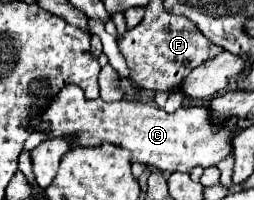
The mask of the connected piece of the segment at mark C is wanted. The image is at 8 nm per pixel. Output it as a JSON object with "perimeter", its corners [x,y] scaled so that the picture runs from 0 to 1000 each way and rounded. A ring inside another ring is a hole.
{"perimeter":[[[268,420],[252,430],[205,500],[197,530],[181,530],[173,570],[157,570],[150,620],[181,610],[189,640],[173,650],[189,680],[205,690],[236,690],[236,680],[276,680],[283,690],[283,730],[378,730],[402,710],[433,710],[457,730],[480,730],[496,750],[512,750],[520,770],[520,810],[551,810],[575,830],[606,830],[638,860],[748,860],[764,830],[850,830],[874,790],[890,790],[913,760],[913,700],[929,680],[929,600],[898,600],[858,660],[835,660],[835,600],[827,600],[827,550],[819,530],[772,530],[772,540],[709,540],[685,570],[646,560],[622,530],[591,530],[591,520],[559,520],[559,510],[409,510],[394,490],[378,500],[339,500],[331,460],[291,430]]]}

